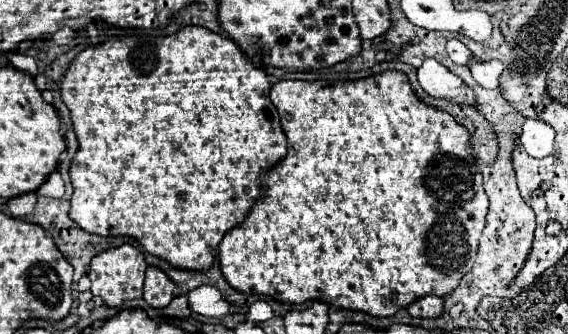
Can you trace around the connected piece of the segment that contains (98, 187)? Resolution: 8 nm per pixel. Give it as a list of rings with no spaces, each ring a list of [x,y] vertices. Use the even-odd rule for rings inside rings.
[[[185,26],[171,36],[127,36],[127,38],[111,38],[105,44],[83,50],[67,74],[61,80],[61,98],[71,112],[71,122],[75,136],[79,140],[79,150],[71,164],[71,210],[69,216],[89,234],[99,236],[131,236],[135,238],[151,256],[167,260],[171,266],[179,270],[209,270],[213,266],[215,256],[219,254],[219,242],[223,236],[239,226],[255,200],[261,196],[261,174],[271,170],[277,162],[287,156],[287,138],[281,130],[277,108],[269,100],[271,84],[264,69],[254,66],[235,46],[231,38],[221,38],[219,34],[203,28],[203,26]]]

